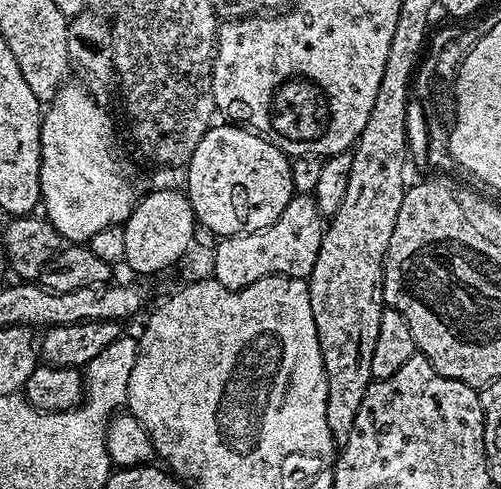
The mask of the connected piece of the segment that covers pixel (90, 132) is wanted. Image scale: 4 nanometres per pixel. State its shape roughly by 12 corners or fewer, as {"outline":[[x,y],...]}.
{"outline":[[81,83],[42,117],[41,207],[66,242],[140,199],[114,124]]}

